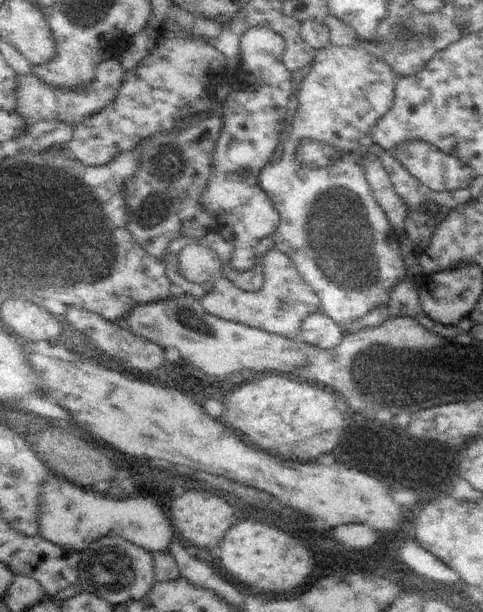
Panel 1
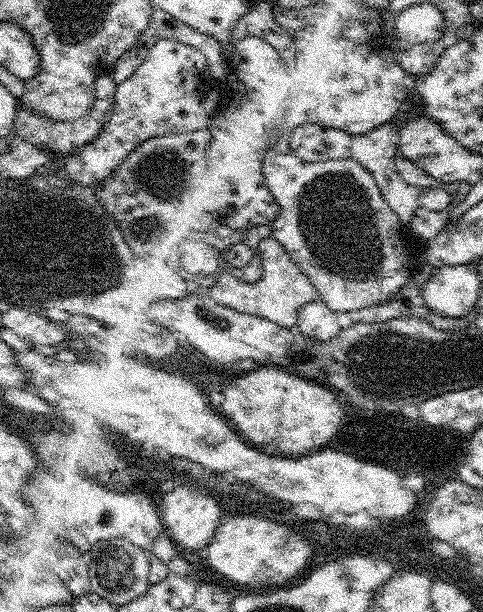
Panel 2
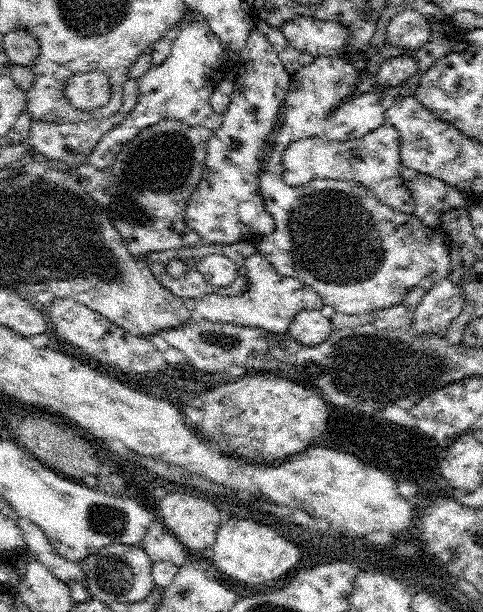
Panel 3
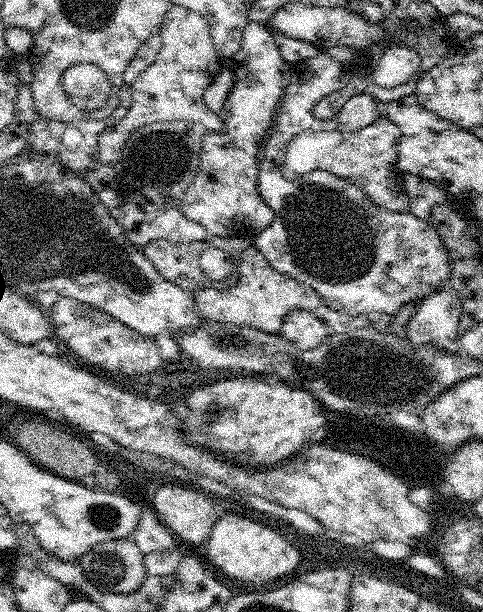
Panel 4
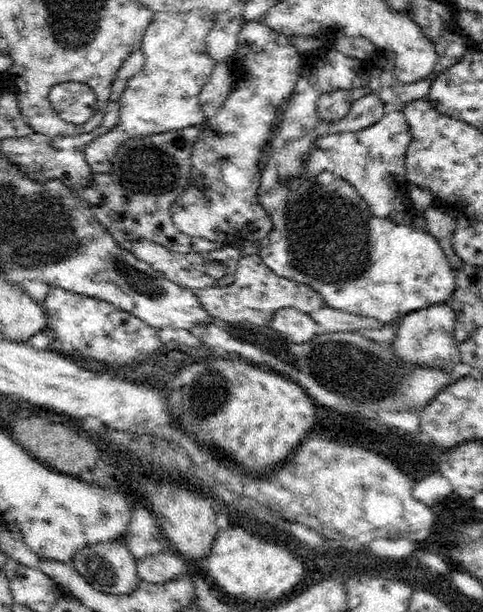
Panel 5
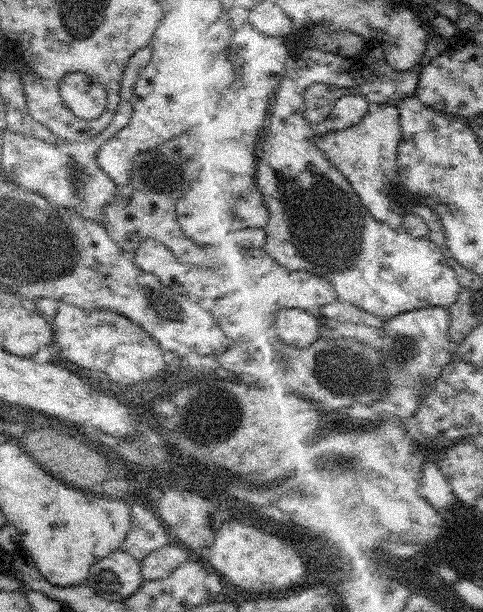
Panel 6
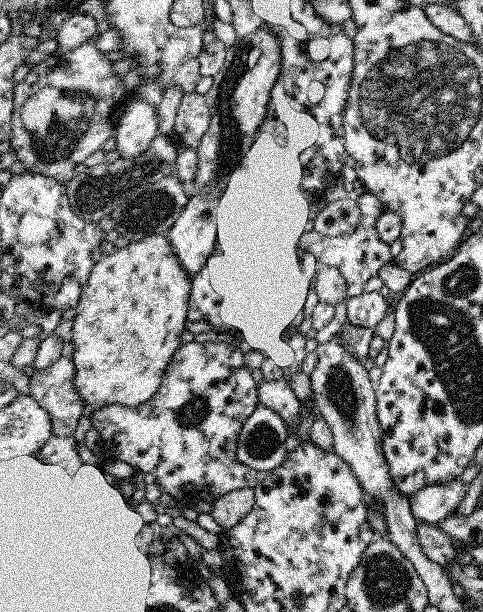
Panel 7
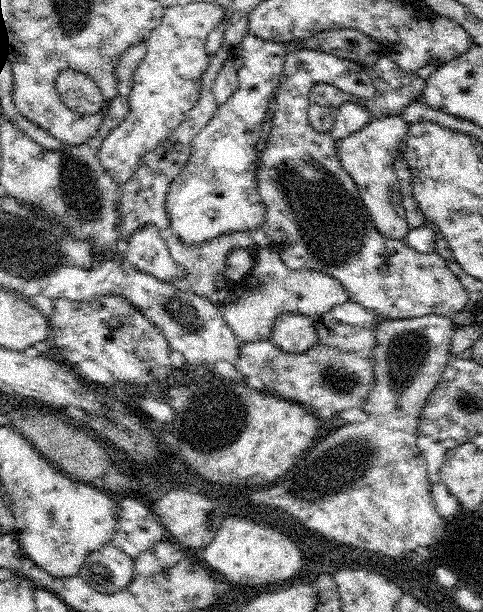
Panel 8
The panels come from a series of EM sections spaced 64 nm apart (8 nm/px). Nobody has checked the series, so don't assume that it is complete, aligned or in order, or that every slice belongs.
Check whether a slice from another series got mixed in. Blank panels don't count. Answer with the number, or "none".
7

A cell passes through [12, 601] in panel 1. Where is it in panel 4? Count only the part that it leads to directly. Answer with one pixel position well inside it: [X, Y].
[39, 594]

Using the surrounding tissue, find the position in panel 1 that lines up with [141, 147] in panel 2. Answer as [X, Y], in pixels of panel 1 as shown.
[144, 135]

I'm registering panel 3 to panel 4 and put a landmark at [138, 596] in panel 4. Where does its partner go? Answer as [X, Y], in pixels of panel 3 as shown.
[144, 602]

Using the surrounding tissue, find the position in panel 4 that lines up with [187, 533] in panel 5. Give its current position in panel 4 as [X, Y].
[187, 522]

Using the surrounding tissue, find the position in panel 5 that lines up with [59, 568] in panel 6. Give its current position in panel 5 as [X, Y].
[47, 549]

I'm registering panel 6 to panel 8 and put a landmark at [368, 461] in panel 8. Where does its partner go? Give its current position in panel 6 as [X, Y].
[368, 459]

